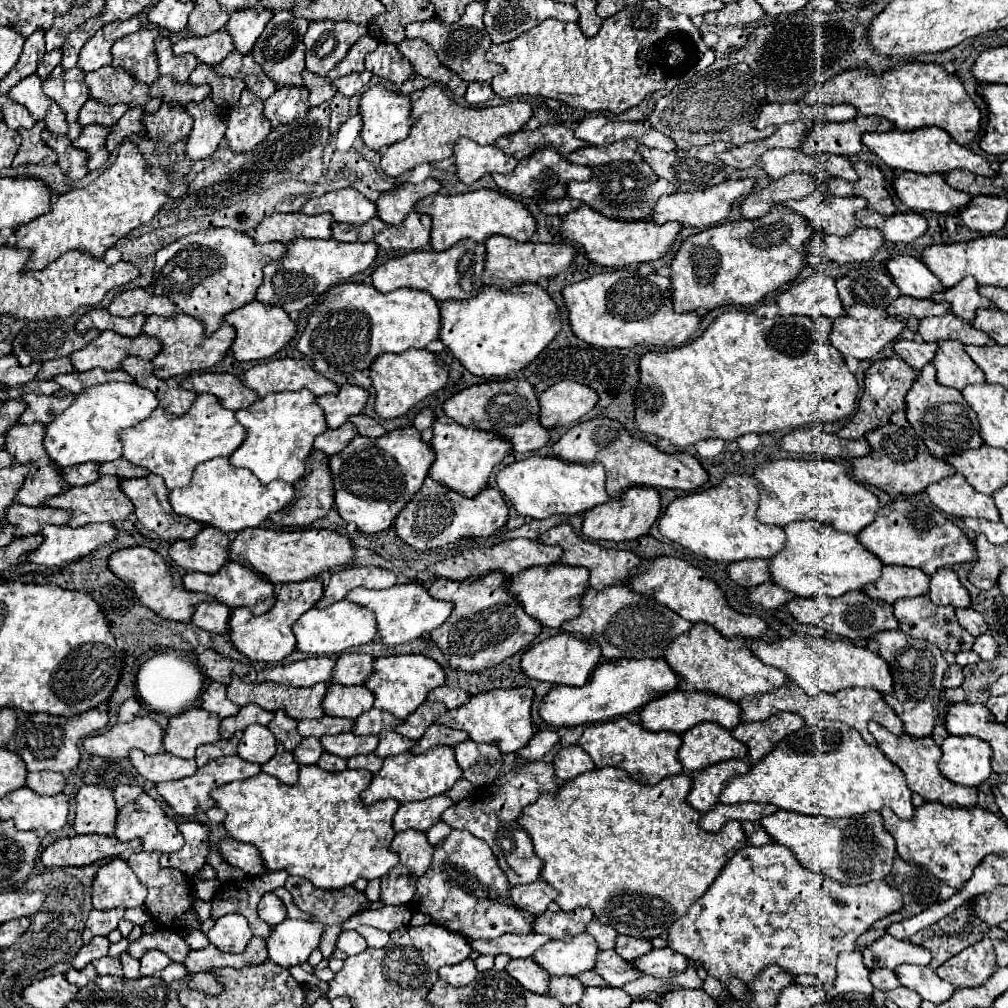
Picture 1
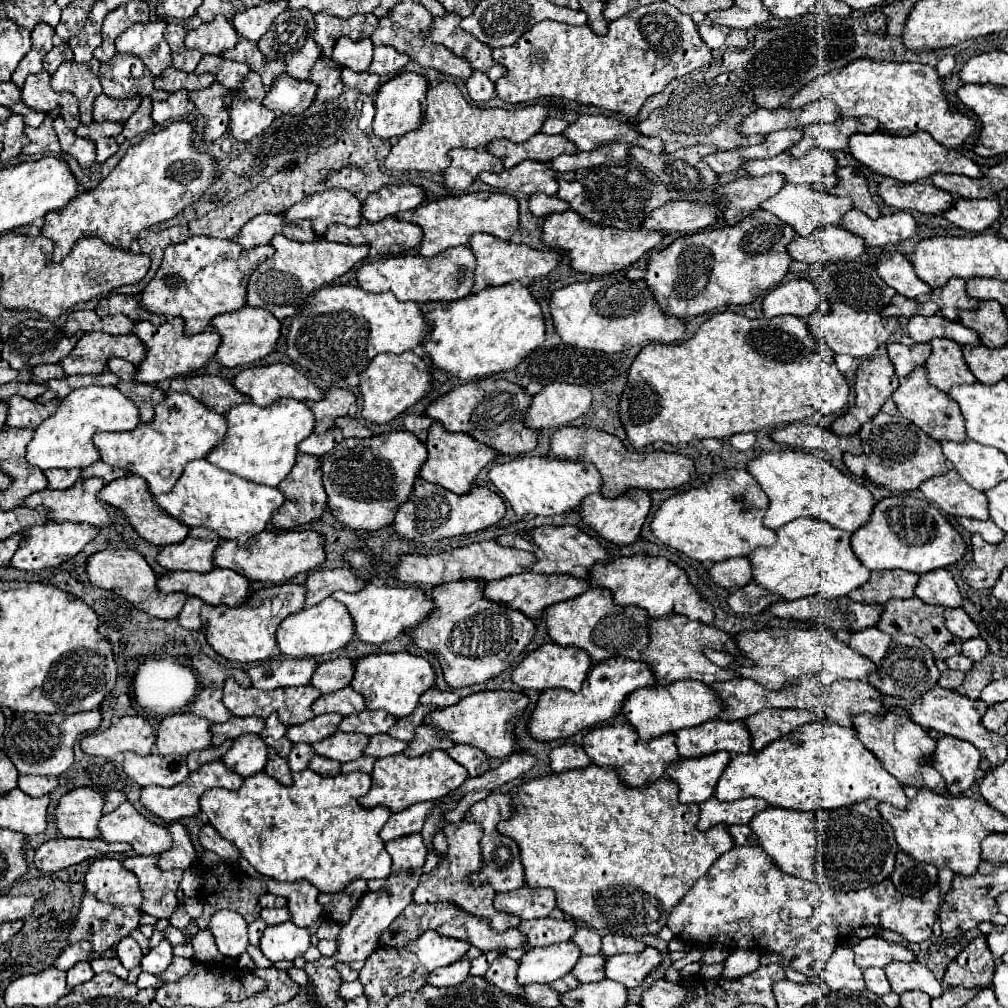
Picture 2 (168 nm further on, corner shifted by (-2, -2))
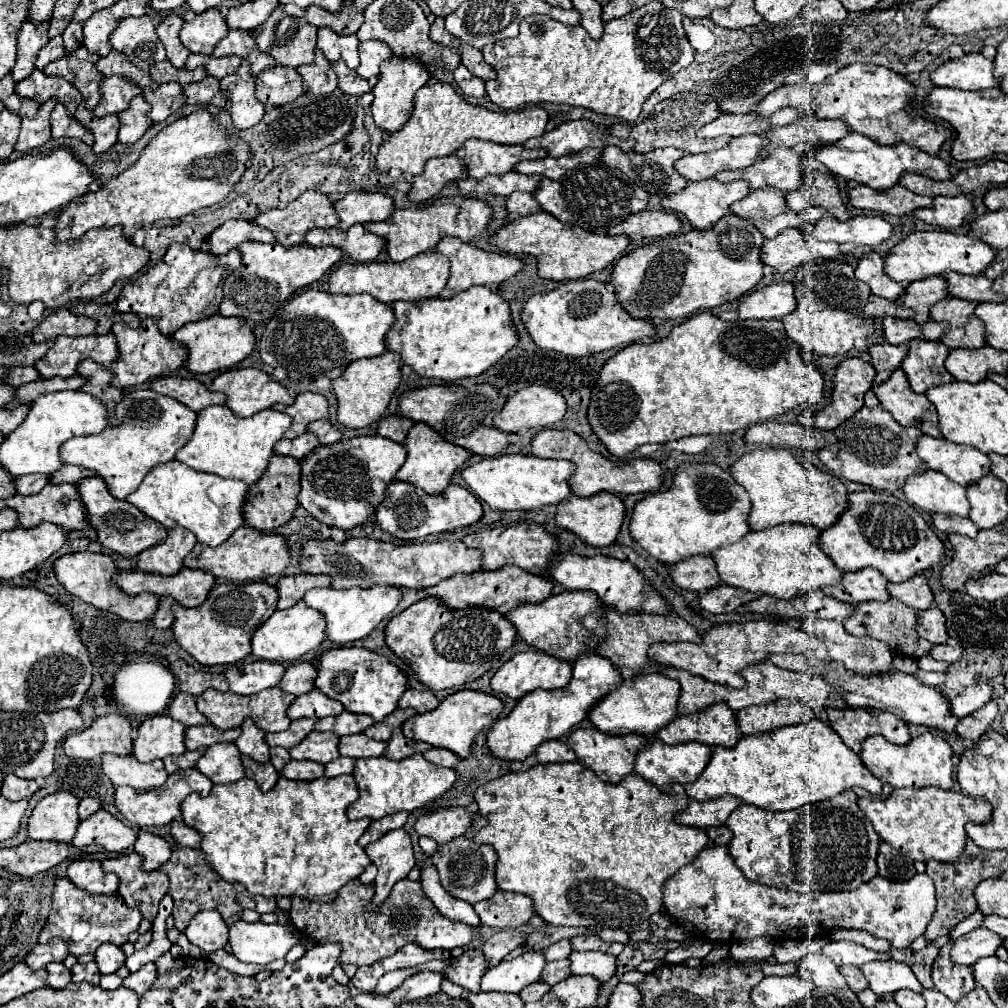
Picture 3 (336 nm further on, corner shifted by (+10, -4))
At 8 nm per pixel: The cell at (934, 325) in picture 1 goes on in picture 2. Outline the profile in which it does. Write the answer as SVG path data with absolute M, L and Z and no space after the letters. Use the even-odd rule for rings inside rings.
M940 314L936 316L914 316L908 322L908 336L914 342L930 342L932 338L948 338L958 344L980 344L978 334L970 328L966 328L962 322L950 322L942 318Z

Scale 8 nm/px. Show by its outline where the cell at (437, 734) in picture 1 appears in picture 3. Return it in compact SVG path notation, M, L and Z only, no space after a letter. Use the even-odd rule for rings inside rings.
M396 728L396 732L392 734L392 740L388 742L388 748L384 752L386 758L390 760L402 760L402 758L408 758L416 752L426 752L430 746L424 744L424 742L416 742L416 740L408 740L404 734L402 734L402 728Z

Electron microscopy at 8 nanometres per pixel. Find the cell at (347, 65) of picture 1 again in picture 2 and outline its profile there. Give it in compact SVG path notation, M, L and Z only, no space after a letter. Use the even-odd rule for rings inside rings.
M338 38L336 48L330 56L342 68L352 68L356 72L366 72L372 62L372 40L364 38L360 42L350 38Z

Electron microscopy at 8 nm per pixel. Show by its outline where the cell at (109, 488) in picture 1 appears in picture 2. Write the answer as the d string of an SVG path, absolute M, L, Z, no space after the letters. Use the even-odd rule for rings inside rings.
M88 478L88 480L80 480L76 482L76 486L70 486L68 490L40 490L40 492L34 492L30 494L28 498L24 498L24 506L28 508L36 508L36 506L44 506L48 510L48 520L54 520L54 522L86 522L86 524L92 524L96 528L104 528L104 526L110 526L116 518L118 518L118 512L100 502L96 498L96 492L104 486L104 480L102 478Z

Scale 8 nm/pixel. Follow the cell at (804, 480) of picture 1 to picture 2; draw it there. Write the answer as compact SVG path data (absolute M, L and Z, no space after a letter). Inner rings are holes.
M800 450L762 454L748 464L748 472L756 478L756 482L770 500L764 516L764 526L770 530L780 528L782 524L794 518L814 516L828 522L834 528L854 532L868 522L872 508L876 504L872 494L860 482L848 478L830 462L824 462L818 456Z

